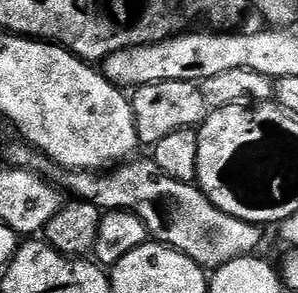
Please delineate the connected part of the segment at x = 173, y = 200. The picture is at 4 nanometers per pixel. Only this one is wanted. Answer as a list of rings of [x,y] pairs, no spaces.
[[[133,158],[103,173],[99,171],[69,170],[68,187],[73,196],[83,202],[93,203],[101,212],[127,211],[137,215],[140,223],[148,230],[149,236],[157,243],[181,251],[193,259],[199,267],[215,269],[244,255],[255,256],[264,235],[255,223],[234,215],[227,215],[215,207],[195,182],[178,181],[162,169],[151,158]]]

